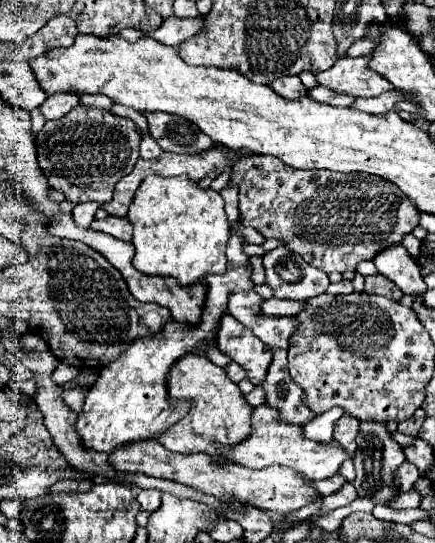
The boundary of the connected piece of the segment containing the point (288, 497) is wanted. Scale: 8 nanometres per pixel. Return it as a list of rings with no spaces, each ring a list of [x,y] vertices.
[[[156,439],[152,441],[140,441],[140,445],[128,445],[128,449],[118,449],[108,459],[118,471],[122,473],[146,473],[152,477],[162,477],[170,481],[184,483],[188,487],[194,487],[202,493],[214,495],[220,501],[234,501],[242,505],[254,505],[264,511],[274,511],[278,515],[288,515],[292,511],[298,511],[306,503],[318,497],[318,493],[312,489],[310,481],[304,481],[304,477],[298,477],[292,473],[292,469],[284,469],[280,465],[272,465],[268,469],[248,469],[238,463],[220,463],[214,461],[208,453],[172,453],[166,447],[162,447]]]

